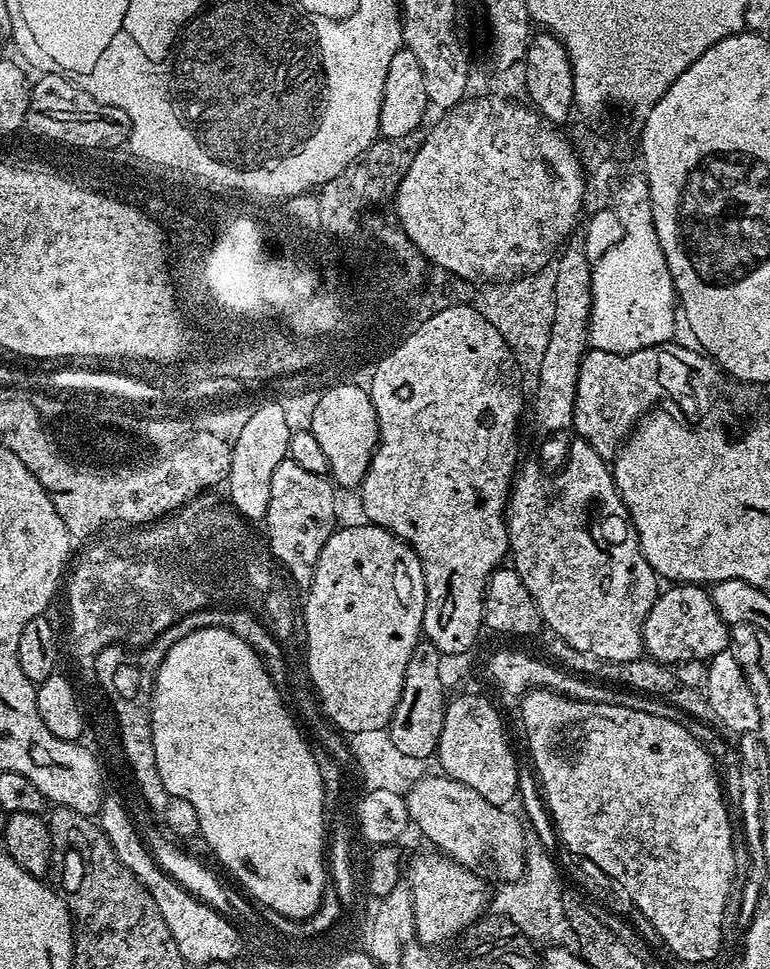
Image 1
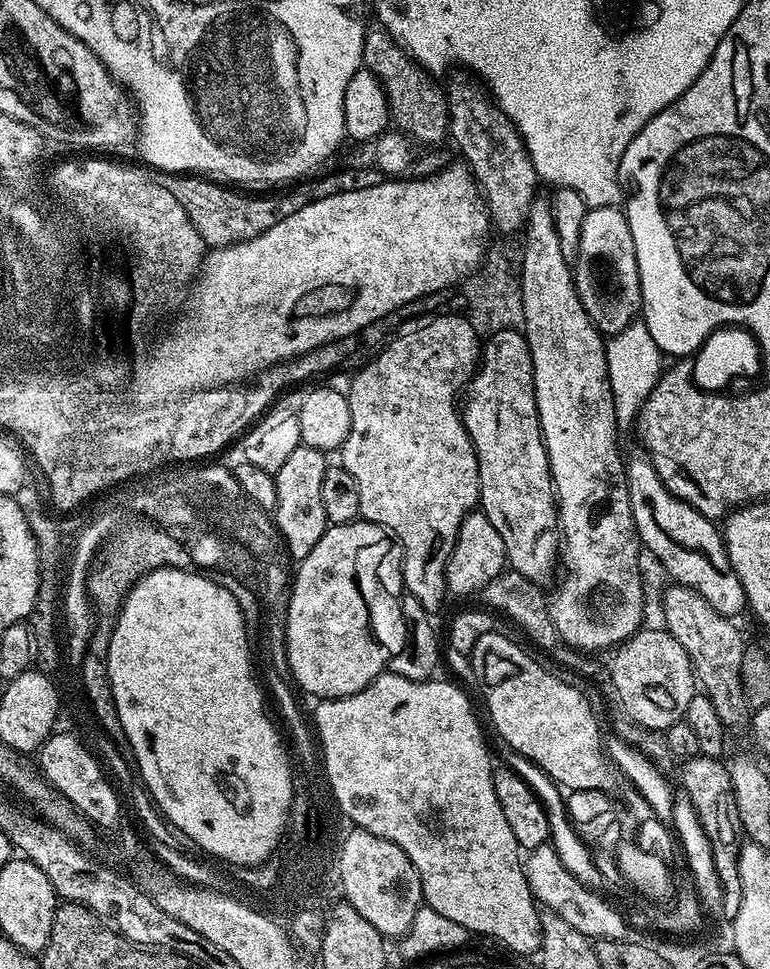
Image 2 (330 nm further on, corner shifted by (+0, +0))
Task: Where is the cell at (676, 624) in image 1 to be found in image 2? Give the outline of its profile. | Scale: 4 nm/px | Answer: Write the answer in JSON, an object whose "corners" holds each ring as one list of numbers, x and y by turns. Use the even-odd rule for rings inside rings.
{"corners":[[641,627,640,631,625,640,615,649,614,657,610,660,614,686,617,687,618,703,626,714,638,724,638,726,655,729,665,729,683,721,688,715,690,698,697,695,698,681,695,672,692,671,692,663,678,643,678,638,671,636,663,627]]}

